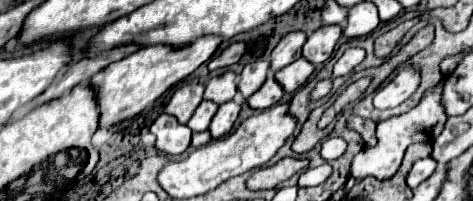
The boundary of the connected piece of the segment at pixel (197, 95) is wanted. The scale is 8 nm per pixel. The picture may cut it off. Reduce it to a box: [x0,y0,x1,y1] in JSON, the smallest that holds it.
[164,83,204,125]

